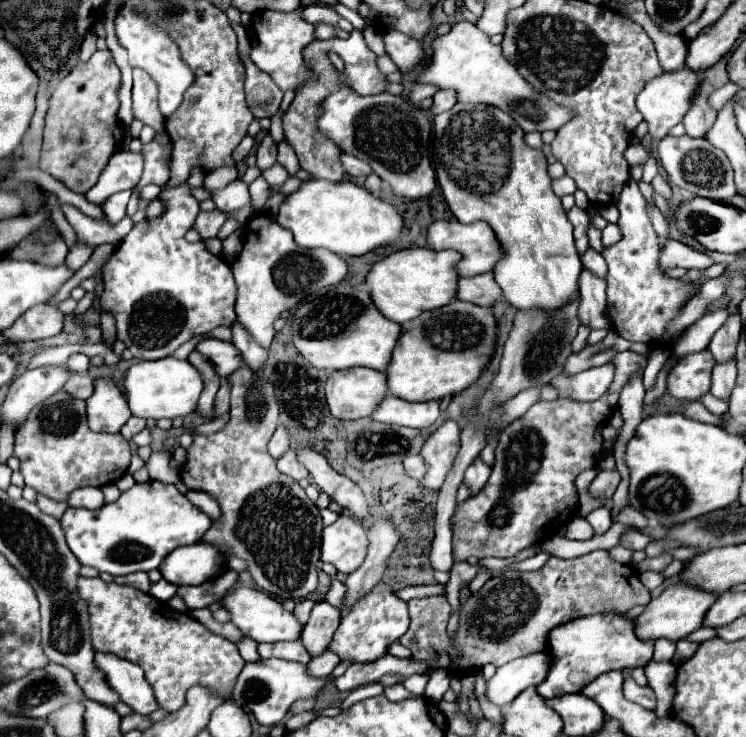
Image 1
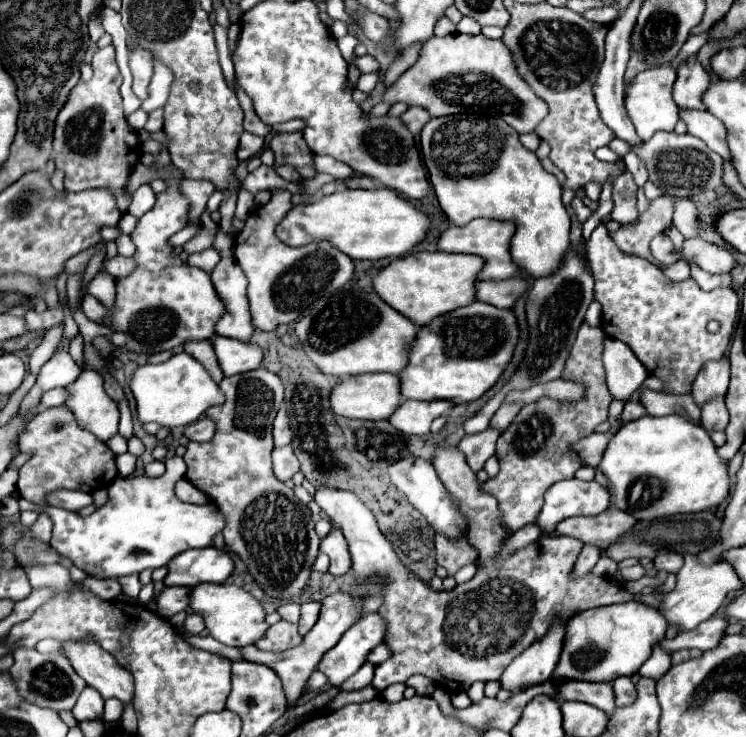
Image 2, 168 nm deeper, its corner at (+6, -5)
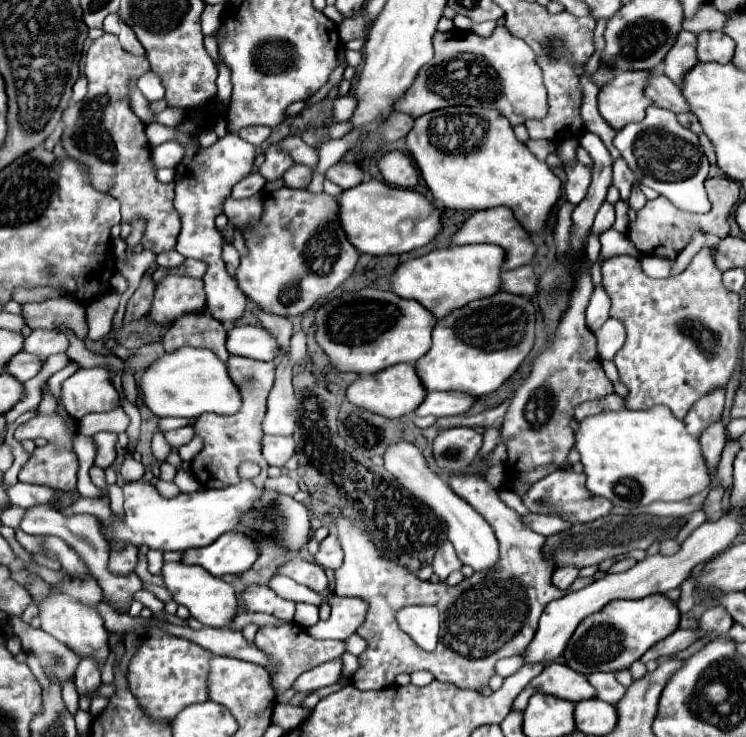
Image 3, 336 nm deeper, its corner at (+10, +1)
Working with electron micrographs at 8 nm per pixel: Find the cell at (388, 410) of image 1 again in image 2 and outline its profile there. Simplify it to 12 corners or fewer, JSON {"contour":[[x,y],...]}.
{"contour":[[404,400],[388,418],[408,434],[428,434],[430,424],[454,404]]}

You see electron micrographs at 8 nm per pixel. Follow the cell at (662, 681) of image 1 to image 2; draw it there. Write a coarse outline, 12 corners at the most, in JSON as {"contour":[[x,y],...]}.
{"contour":[[660,644],[642,664],[640,676],[658,680],[672,666]]}

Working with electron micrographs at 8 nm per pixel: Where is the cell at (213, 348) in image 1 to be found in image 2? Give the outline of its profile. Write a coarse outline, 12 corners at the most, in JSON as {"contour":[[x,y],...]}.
{"contour":[[216,336],[212,344],[224,376],[262,364],[250,342]]}

